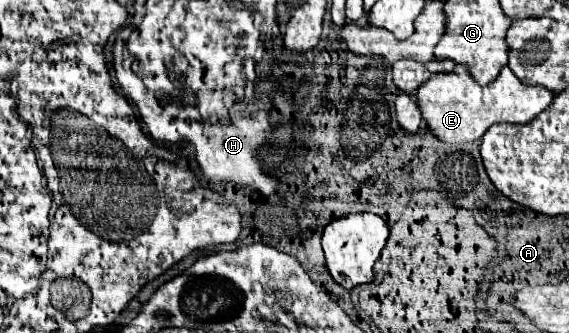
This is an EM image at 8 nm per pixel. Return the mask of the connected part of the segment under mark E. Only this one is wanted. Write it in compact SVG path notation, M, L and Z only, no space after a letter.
M455 67L449 75L435 75L425 83L415 95L417 107L421 111L427 129L443 143L459 145L467 141L477 141L485 135L485 131L495 123L515 123L525 125L533 121L543 109L547 109L553 101L553 93L545 91L545 87L529 87L521 83L509 69L501 69L497 79L485 87L481 87L473 77L463 71L463 67Z

